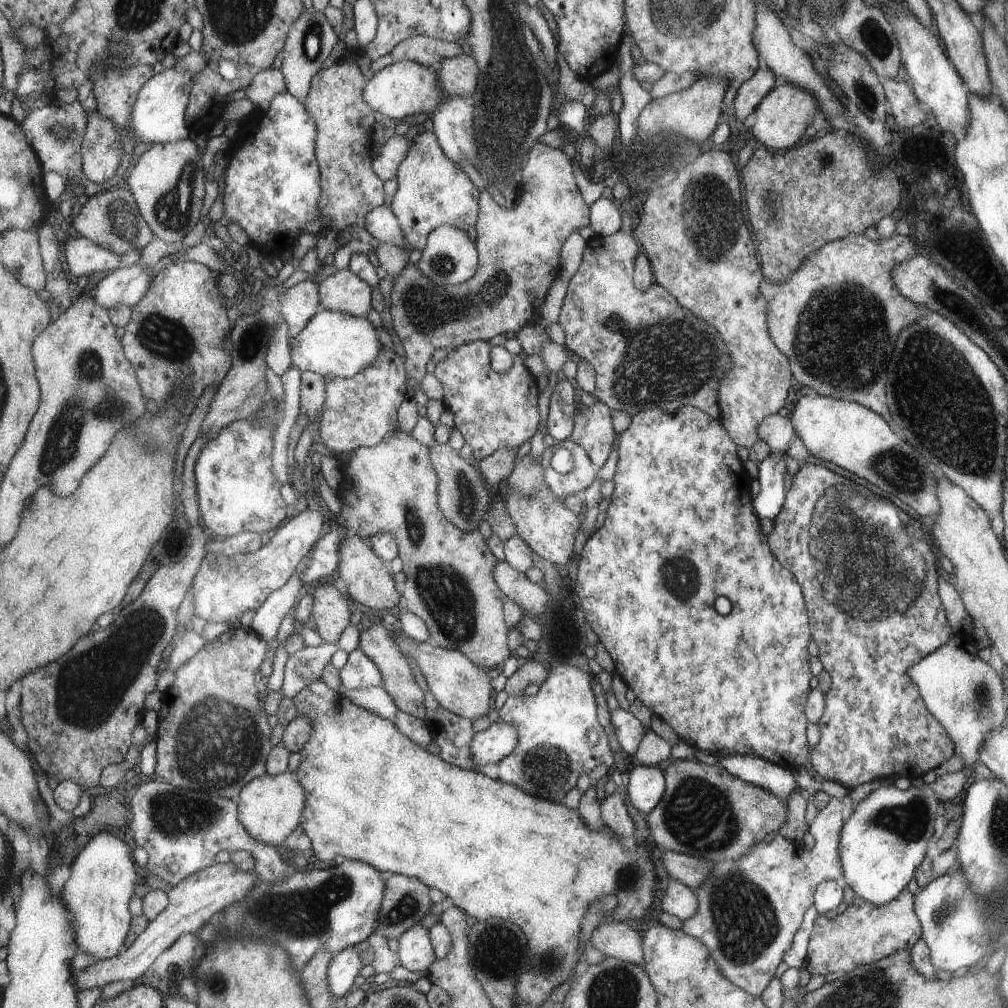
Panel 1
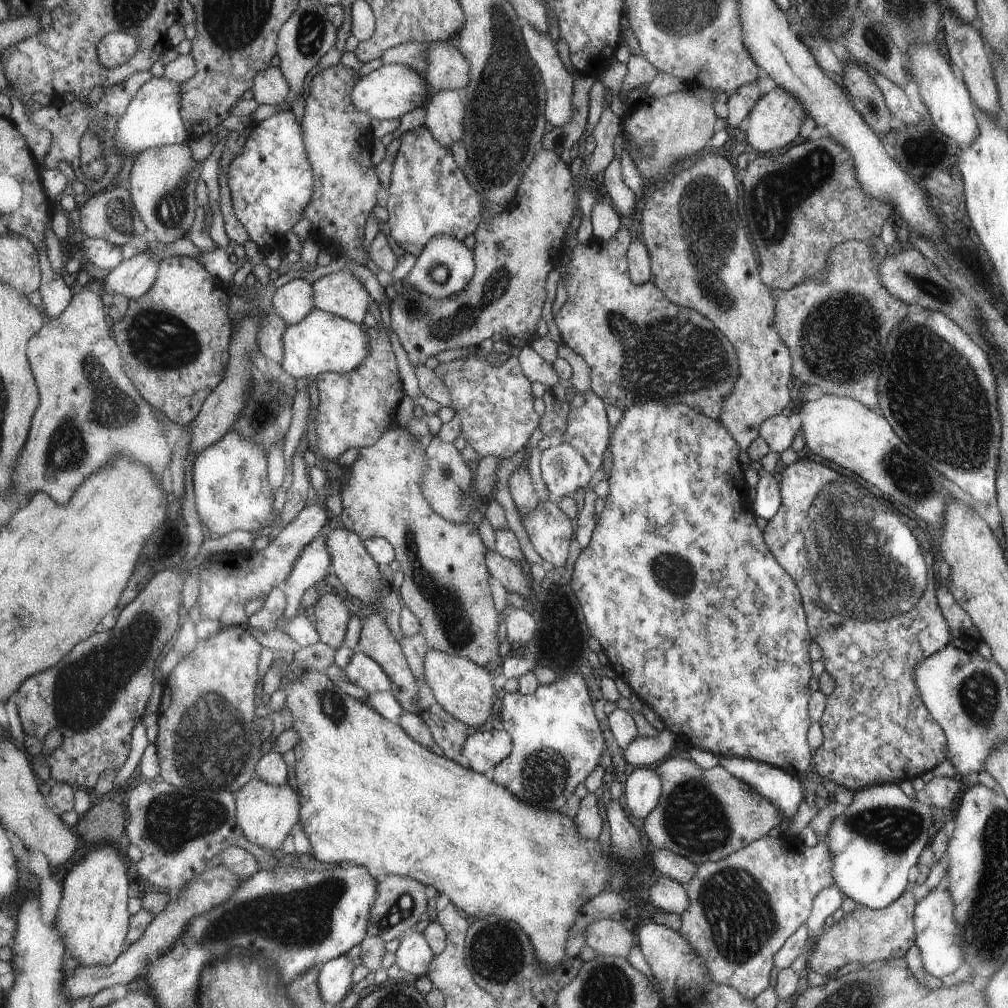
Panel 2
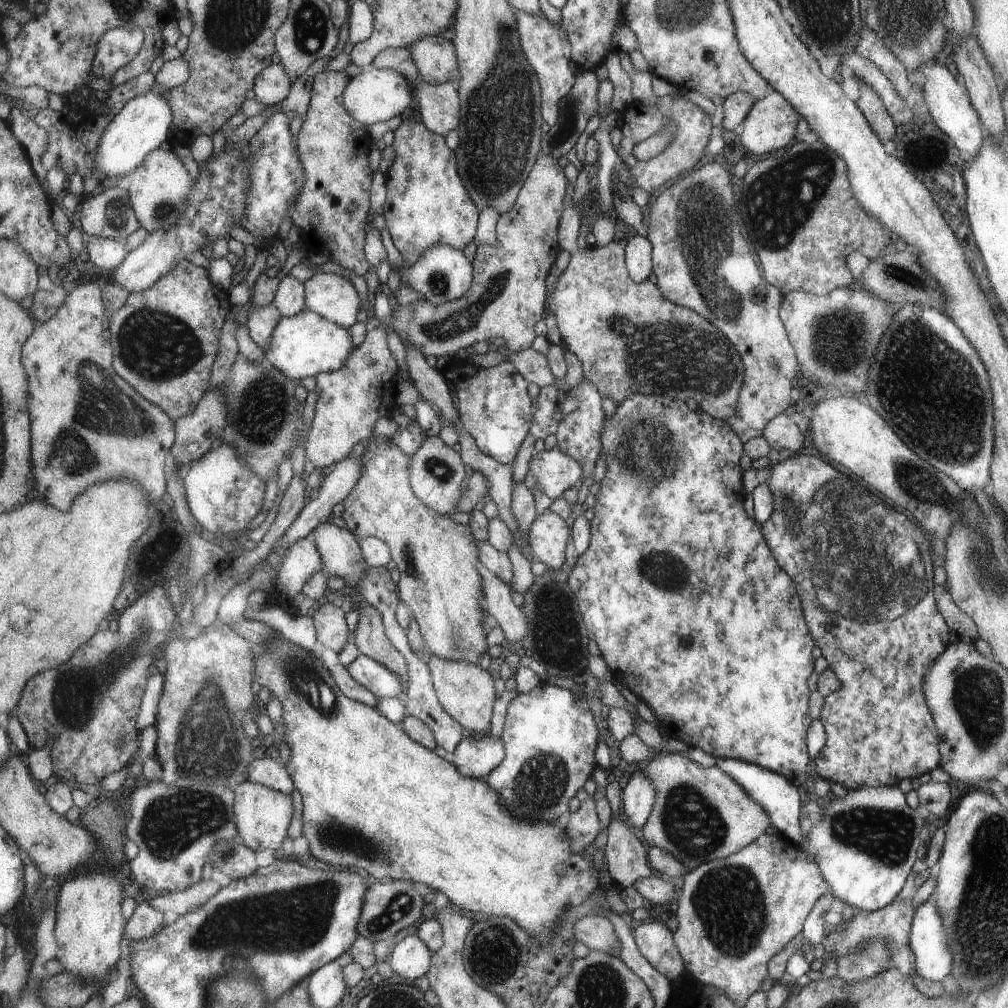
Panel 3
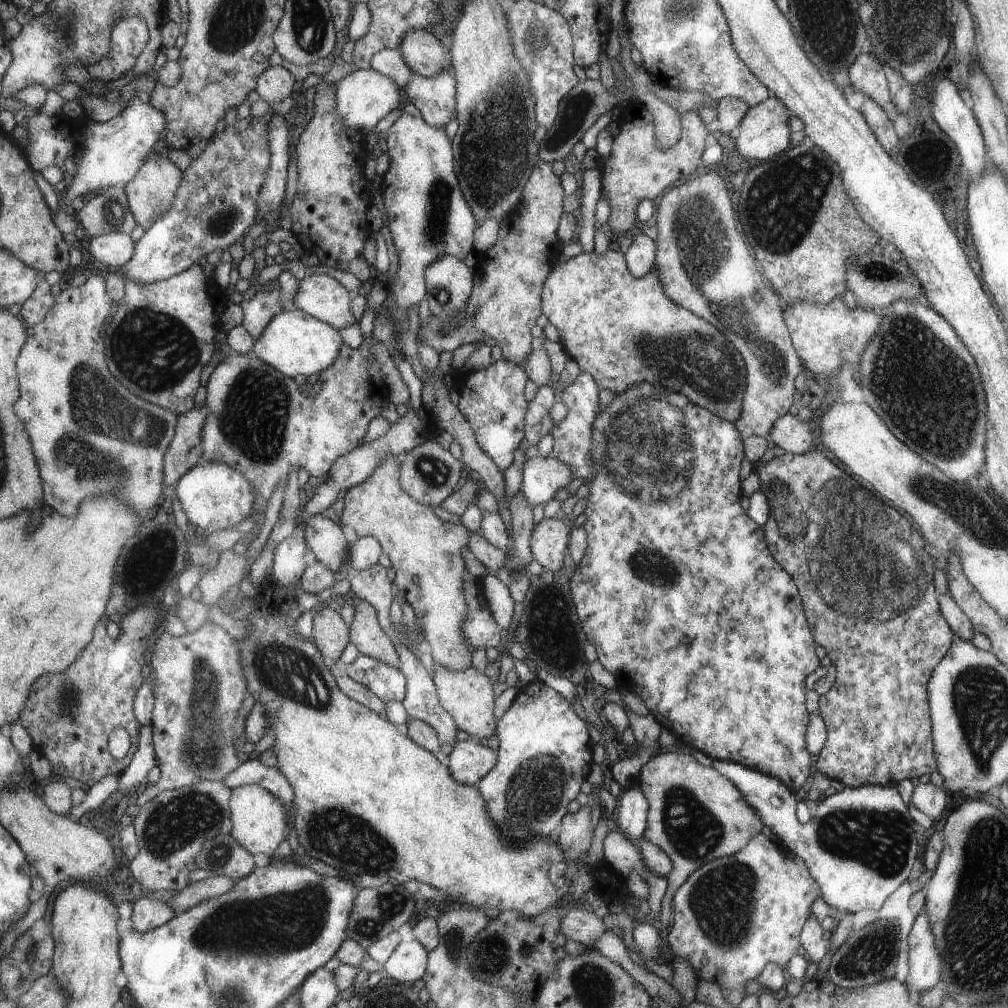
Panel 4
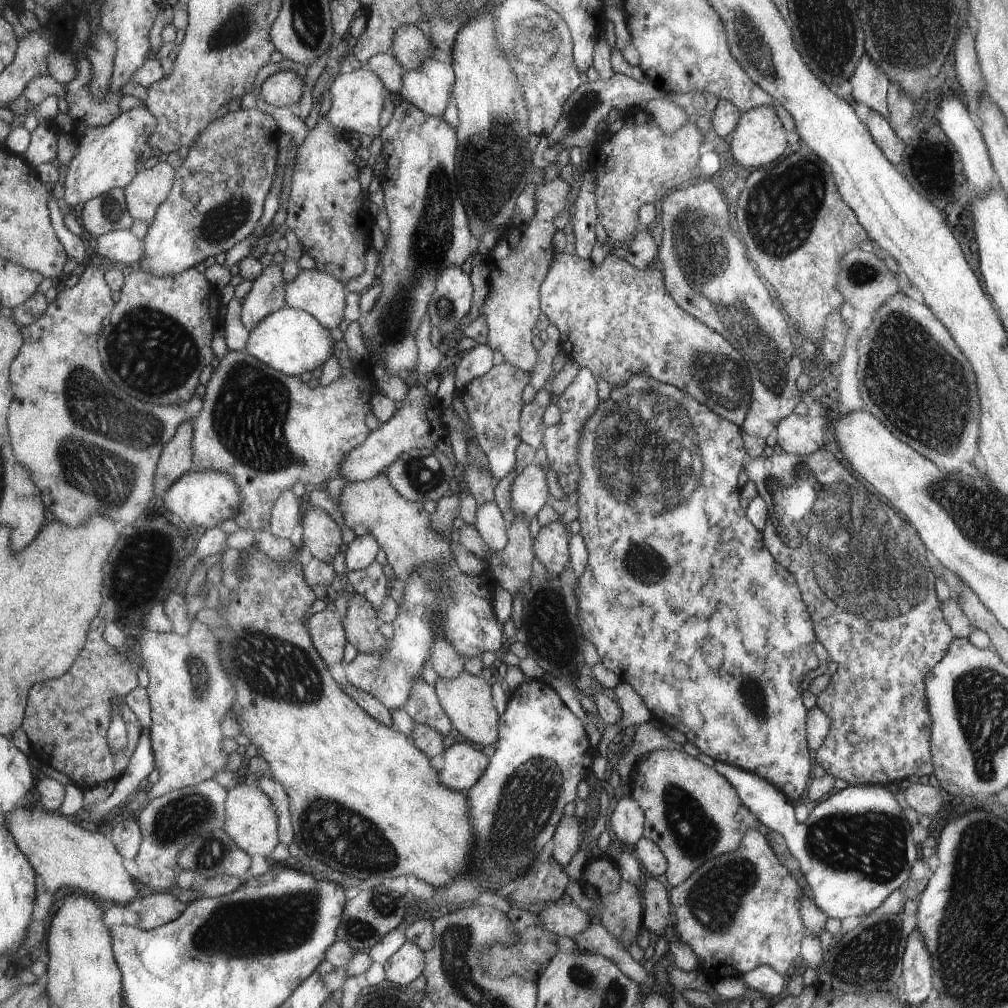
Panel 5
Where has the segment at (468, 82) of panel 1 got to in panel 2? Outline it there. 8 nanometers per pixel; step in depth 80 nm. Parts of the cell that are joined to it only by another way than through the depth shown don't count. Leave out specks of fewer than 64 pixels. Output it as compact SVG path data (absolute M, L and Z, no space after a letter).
M431 42L425 51L425 78L433 90L462 91L468 84L468 60L453 42Z

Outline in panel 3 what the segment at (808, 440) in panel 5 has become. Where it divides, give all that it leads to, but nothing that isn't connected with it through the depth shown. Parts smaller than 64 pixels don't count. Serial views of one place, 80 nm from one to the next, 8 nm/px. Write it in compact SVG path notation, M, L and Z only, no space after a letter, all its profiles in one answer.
M778 414L771 418L763 427L762 436L765 437L770 448L777 451L787 448L795 452L807 446L806 437L801 435L797 426L785 414Z

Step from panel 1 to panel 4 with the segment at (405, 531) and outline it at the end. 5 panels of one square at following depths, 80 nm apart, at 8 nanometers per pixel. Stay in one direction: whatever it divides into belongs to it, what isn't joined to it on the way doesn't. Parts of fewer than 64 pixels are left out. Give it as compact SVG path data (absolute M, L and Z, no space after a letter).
M386 456L372 470L372 473L366 479L363 479L363 482L360 482L359 484L353 486L353 488L344 496L343 500L345 502L345 506L341 514L341 521L344 527L349 530L349 533L354 538L358 538L361 536L367 537L371 535L374 539L377 539L382 552L387 554L392 565L391 567L394 569L395 577L392 582L395 588L395 592L398 595L403 596L403 598L405 598L405 602L407 602L413 609L413 612L418 619L420 632L430 646L430 655L432 661L435 664L447 667L452 671L460 671L464 668L469 667L469 656L471 656L471 648L467 646L466 638L462 633L462 623L466 620L466 602L463 592L462 575L465 574L466 570L464 567L465 561L461 558L461 550L463 550L463 548L467 548L468 546L470 531L467 530L467 528L465 528L461 523L453 524L450 522L442 521L433 513L429 505L422 505L421 503L418 503L413 497L410 497L409 494L407 494L405 490L402 489L401 482L398 481L399 476L400 464L396 461L395 456Z

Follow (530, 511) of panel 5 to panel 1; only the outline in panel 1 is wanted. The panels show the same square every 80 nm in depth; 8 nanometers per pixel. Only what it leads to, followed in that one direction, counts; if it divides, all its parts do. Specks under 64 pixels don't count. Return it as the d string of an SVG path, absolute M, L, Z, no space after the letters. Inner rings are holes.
M571 439L554 442L553 445L543 449L540 464L544 470L543 486L546 486L559 499L575 494L592 484L596 479L597 468L588 457L588 454ZM558 448L567 448L573 458L573 468L565 474L557 473L551 469L549 459Z

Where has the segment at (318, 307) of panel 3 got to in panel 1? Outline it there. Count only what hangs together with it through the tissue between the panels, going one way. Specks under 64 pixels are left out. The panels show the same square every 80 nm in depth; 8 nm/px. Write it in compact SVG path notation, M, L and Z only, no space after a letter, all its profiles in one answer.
M351 267L338 269L320 284L320 299L326 309L366 316L369 312L369 285L353 274Z

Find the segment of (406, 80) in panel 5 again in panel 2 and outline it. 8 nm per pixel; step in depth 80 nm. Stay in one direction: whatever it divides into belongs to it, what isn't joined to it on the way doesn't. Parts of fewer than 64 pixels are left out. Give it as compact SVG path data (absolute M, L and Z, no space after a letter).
M442 90L425 102L424 126L444 147L461 142L463 136L464 101L459 90Z

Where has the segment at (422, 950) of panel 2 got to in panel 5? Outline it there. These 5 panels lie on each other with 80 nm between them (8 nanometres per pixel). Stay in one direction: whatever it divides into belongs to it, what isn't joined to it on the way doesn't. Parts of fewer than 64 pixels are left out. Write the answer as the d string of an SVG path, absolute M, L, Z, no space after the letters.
M405 941L383 963L385 979L394 985L403 986L415 980L424 970L425 952L416 944Z

